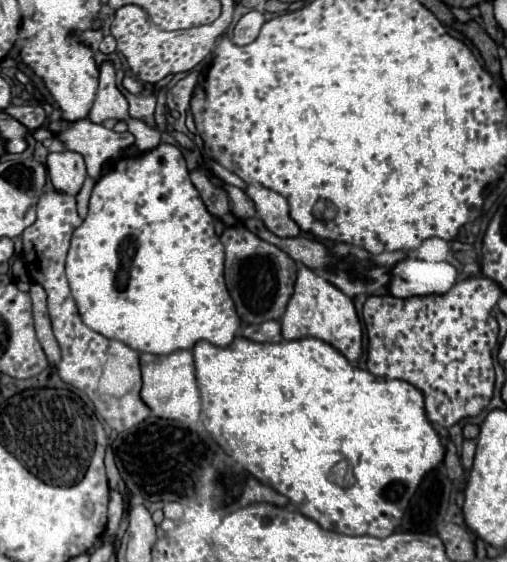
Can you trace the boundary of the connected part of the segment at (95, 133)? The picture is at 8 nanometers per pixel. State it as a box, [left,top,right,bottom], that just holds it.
[49,118,133,178]

